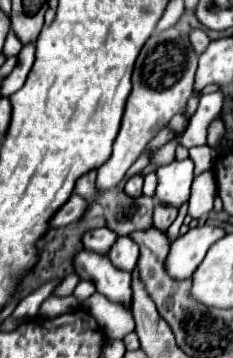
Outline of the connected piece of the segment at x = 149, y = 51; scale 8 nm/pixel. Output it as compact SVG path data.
M176 29L154 31L150 35L134 65L132 93L126 101L126 111L124 111L120 133L114 141L112 157L98 169L98 179L96 179L98 189L118 185L124 179L130 165L140 157L148 141L160 131L160 127L168 125L168 121L186 105L186 101L192 97L196 65L198 65L198 55L190 45L188 35Z

